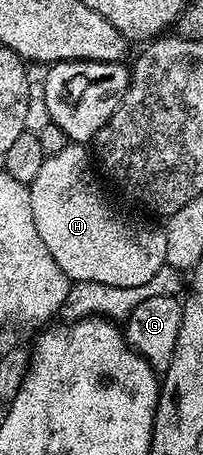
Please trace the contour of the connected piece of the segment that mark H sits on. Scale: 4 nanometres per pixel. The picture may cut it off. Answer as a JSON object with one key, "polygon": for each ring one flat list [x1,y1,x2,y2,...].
{"polygon":[[70,142,59,153,45,157,40,172,28,187,32,198,32,218,48,254,71,281,103,283,104,286,141,286,167,265,166,234,161,227,149,228,129,220,114,209,102,184,90,173,92,156,87,145]]}

